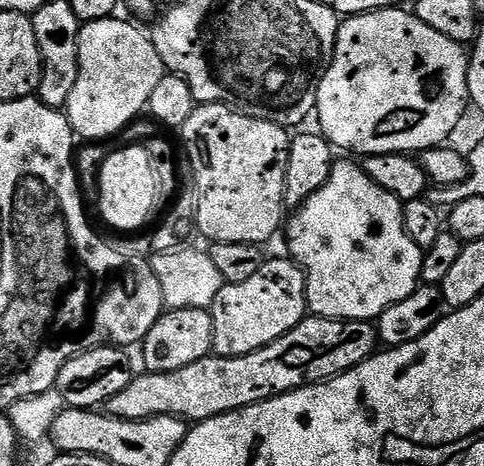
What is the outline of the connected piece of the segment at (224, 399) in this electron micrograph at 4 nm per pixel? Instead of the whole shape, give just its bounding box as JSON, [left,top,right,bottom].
[107,316,379,423]

